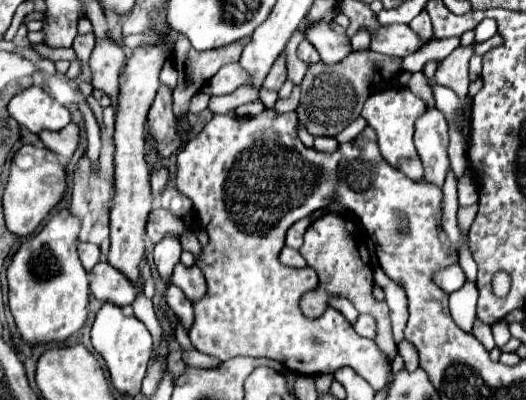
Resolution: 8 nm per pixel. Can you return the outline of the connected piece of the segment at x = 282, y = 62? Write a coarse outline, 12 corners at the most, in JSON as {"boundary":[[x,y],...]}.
{"boundary":[[286,54],[274,62],[262,86],[280,90],[286,80]]}

